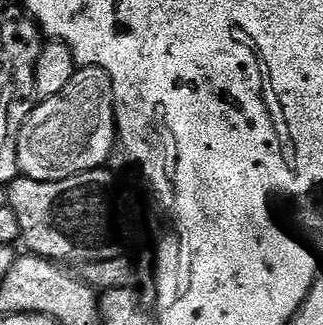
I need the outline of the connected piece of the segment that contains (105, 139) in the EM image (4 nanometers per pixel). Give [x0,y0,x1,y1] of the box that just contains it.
[17,67,117,182]

